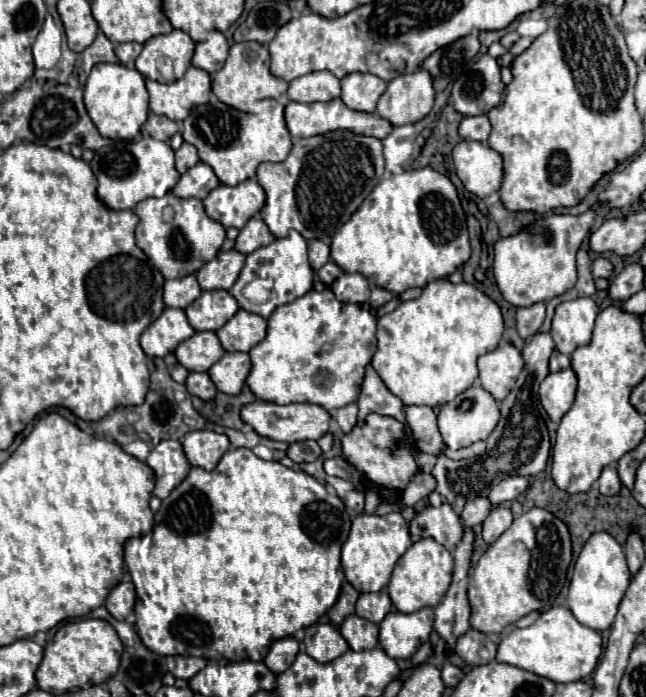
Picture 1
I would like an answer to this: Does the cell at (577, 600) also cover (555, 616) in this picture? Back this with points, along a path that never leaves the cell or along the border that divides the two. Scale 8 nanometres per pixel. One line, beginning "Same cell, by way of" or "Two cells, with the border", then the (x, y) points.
Two cells, with the border (565, 604), (582, 625), (587, 625), (590, 629), (595, 629), (602, 633)

